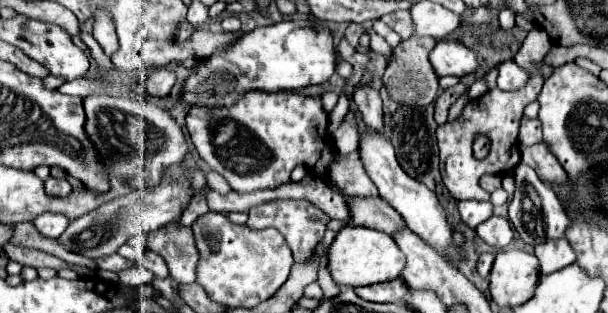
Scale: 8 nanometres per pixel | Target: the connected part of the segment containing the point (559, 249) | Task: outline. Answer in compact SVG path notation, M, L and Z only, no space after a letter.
M566 237L560 239L548 239L540 245L536 245L536 257L540 261L540 271L542 275L554 273L558 269L564 269L566 265L576 261L576 251L568 243Z

